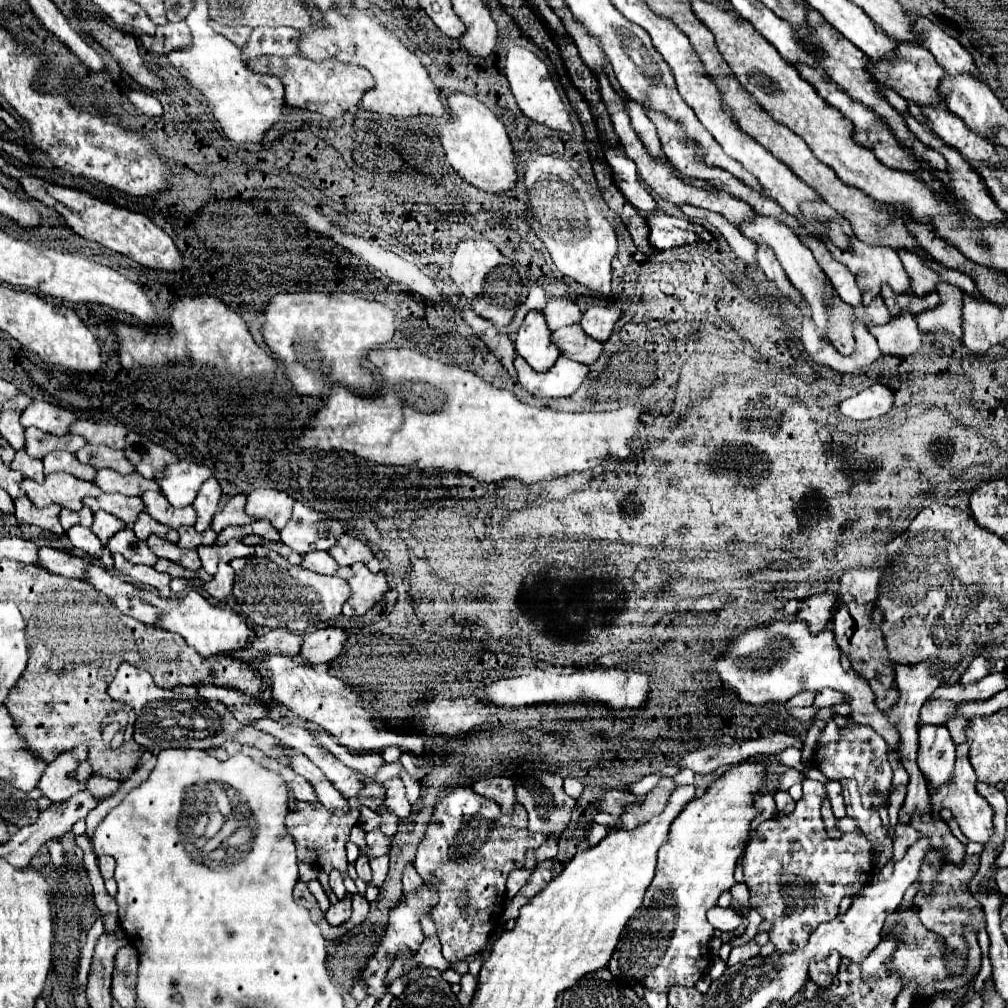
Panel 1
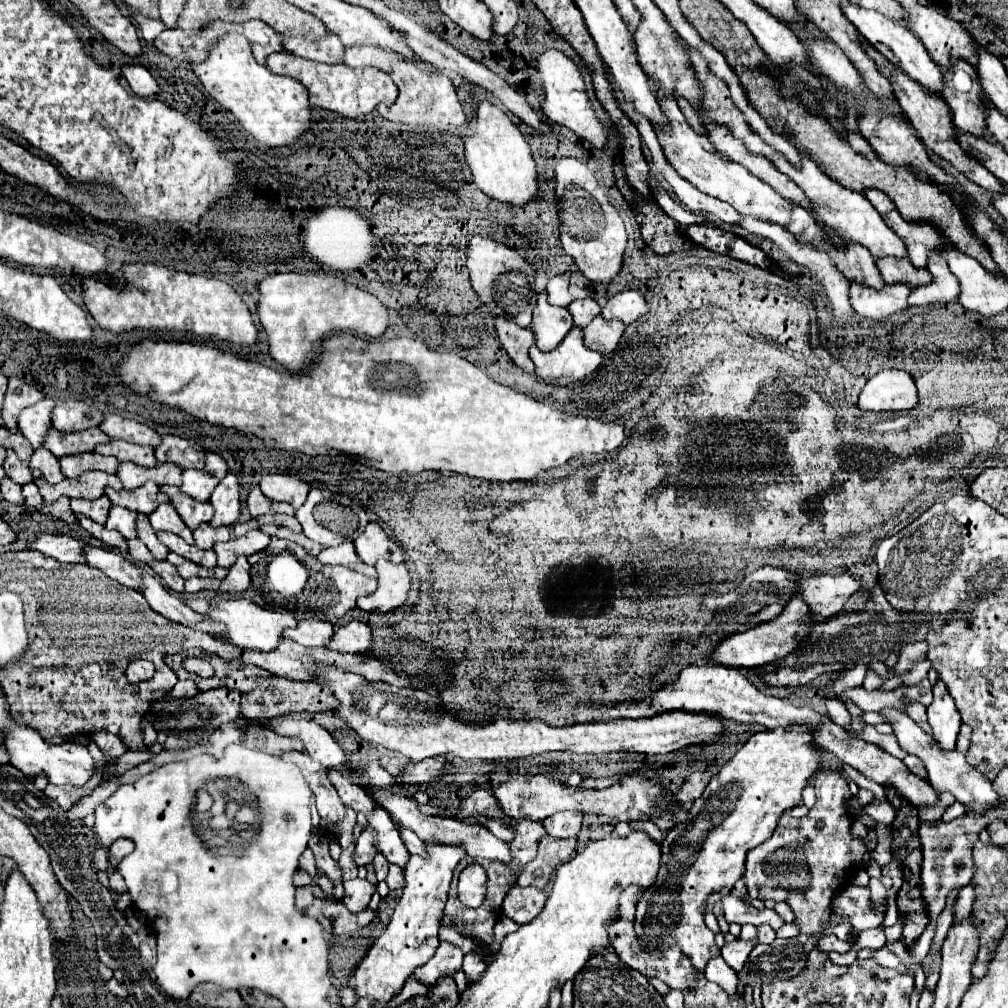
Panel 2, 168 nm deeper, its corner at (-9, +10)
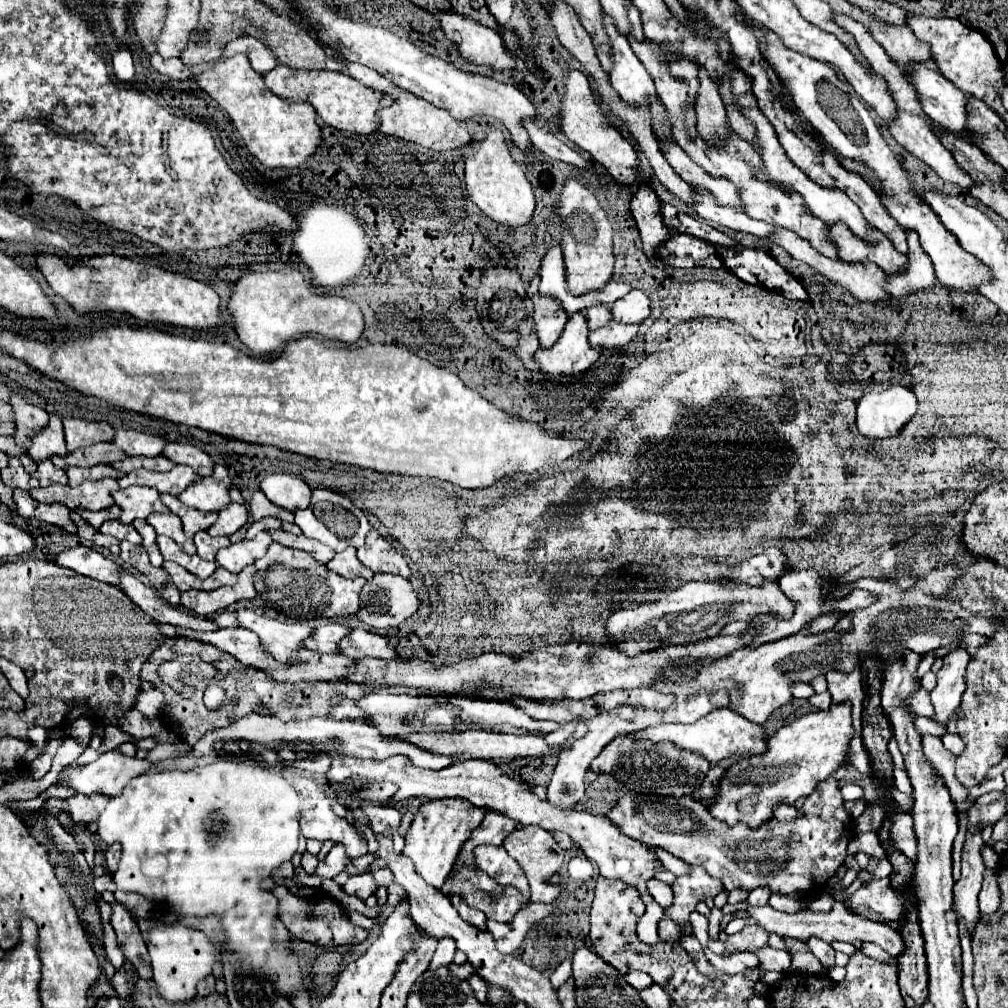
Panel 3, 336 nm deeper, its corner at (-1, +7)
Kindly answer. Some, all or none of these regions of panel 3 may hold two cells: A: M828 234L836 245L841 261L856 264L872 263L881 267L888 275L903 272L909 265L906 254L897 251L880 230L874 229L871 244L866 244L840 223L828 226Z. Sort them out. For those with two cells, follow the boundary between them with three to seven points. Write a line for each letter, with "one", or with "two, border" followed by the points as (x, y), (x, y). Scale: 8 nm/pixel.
A: one

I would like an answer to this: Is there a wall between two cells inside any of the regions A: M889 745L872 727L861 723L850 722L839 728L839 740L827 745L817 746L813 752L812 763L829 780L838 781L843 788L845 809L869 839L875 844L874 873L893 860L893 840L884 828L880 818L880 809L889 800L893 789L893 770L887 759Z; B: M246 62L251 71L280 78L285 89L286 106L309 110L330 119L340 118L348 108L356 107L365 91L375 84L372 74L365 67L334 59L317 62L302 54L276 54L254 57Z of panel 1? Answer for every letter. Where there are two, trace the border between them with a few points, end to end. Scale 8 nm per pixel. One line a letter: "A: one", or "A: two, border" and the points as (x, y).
A: one
B: one

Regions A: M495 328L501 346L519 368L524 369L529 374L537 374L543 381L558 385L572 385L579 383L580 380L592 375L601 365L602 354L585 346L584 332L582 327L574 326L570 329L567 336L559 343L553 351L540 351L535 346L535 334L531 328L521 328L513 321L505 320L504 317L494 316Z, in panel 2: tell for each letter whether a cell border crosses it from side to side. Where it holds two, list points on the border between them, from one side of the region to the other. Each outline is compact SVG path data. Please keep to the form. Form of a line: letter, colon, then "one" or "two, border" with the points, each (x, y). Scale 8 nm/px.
A: two, border (534, 345), (528, 349), (534, 373)

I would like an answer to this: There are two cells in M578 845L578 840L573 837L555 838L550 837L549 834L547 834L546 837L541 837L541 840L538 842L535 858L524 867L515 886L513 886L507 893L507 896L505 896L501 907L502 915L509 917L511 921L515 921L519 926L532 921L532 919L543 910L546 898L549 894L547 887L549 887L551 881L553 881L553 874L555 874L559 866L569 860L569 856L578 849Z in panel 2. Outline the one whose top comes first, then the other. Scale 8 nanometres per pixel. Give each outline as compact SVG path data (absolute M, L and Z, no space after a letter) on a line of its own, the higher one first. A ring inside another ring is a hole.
M541 837L533 861L524 867L517 879L515 887L544 890L551 885L553 874L559 866L563 865L569 856L578 849L579 842L576 838Z
M513 886L502 903L502 915L521 926L532 921L543 910L549 889Z

